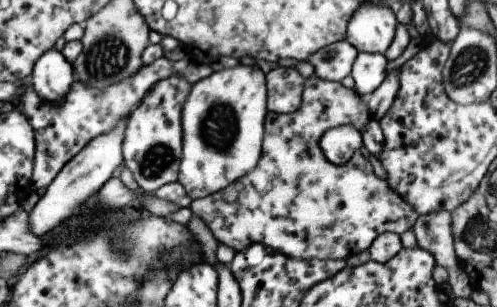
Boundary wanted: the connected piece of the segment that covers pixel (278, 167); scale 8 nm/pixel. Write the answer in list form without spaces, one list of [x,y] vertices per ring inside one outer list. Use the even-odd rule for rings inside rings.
[[[313,75],[304,83],[299,110],[292,114],[267,112],[265,138],[257,168],[224,190],[193,199],[190,210],[209,226],[219,244],[225,244],[235,253],[253,244],[263,244],[275,252],[303,260],[347,259],[355,253],[369,250],[377,236],[385,232],[401,235],[412,230],[418,218],[417,212],[397,192],[393,192],[385,180],[375,174],[371,162],[360,151],[356,151],[347,164],[337,166],[327,160],[319,146],[319,140],[330,129],[349,124],[362,133],[371,120],[373,118],[367,104],[353,89]]]

